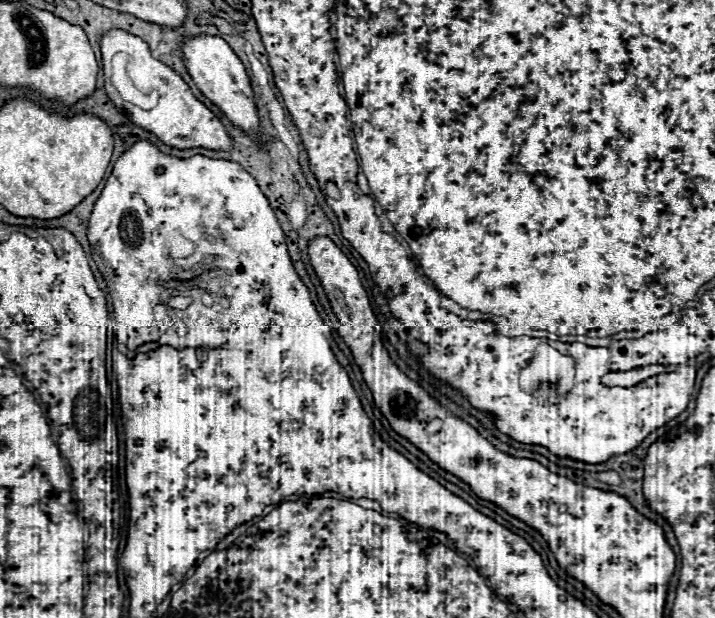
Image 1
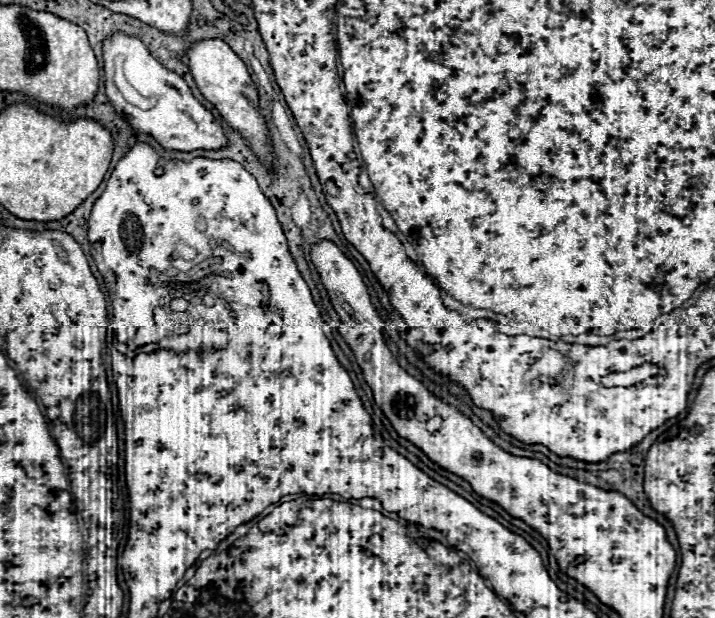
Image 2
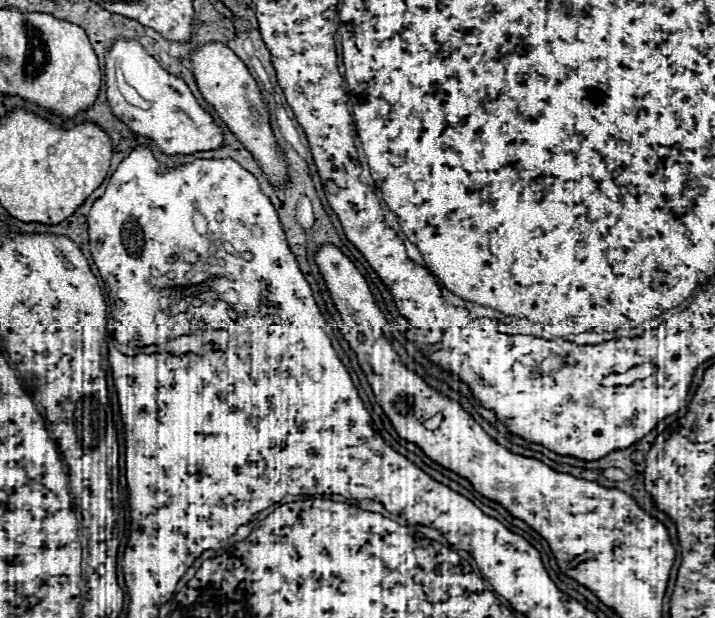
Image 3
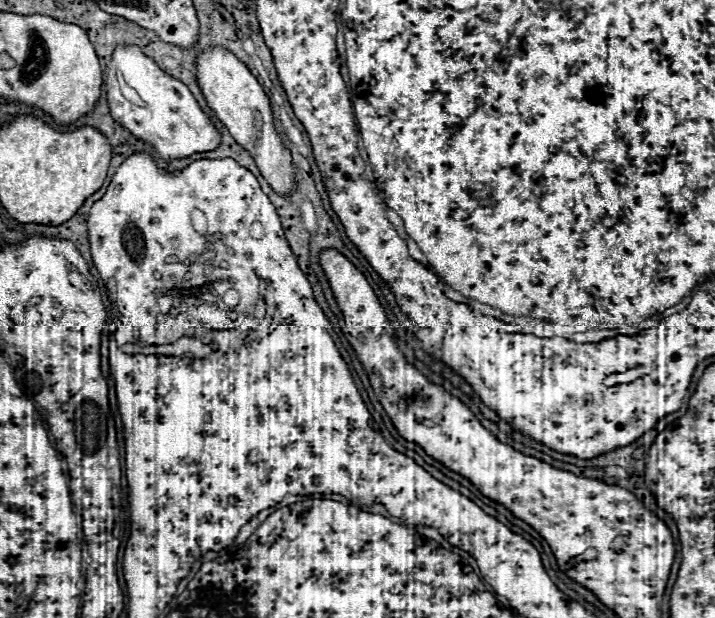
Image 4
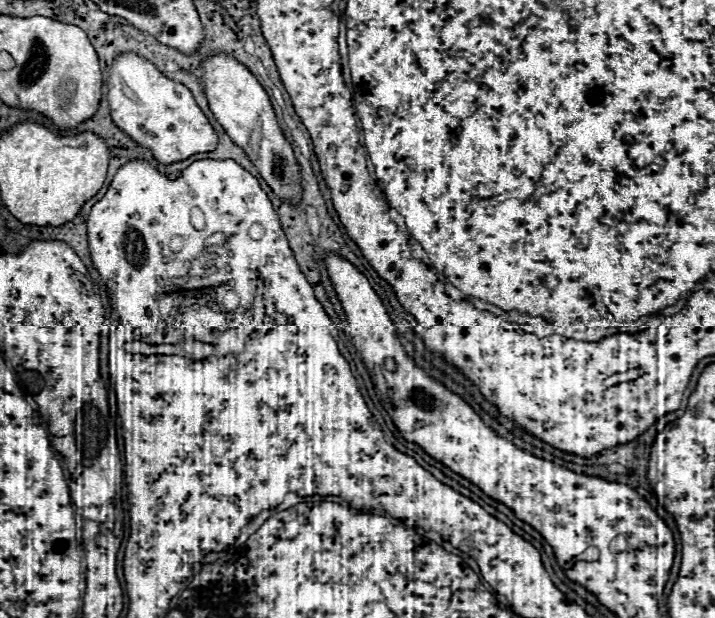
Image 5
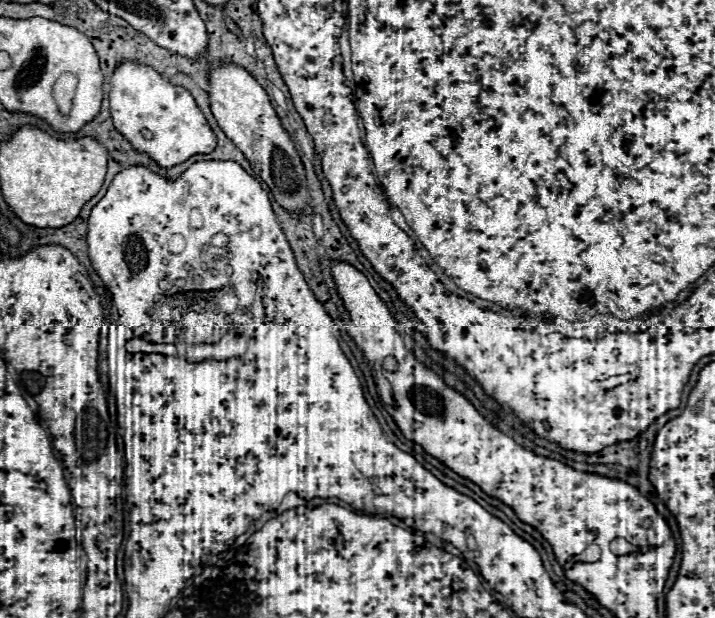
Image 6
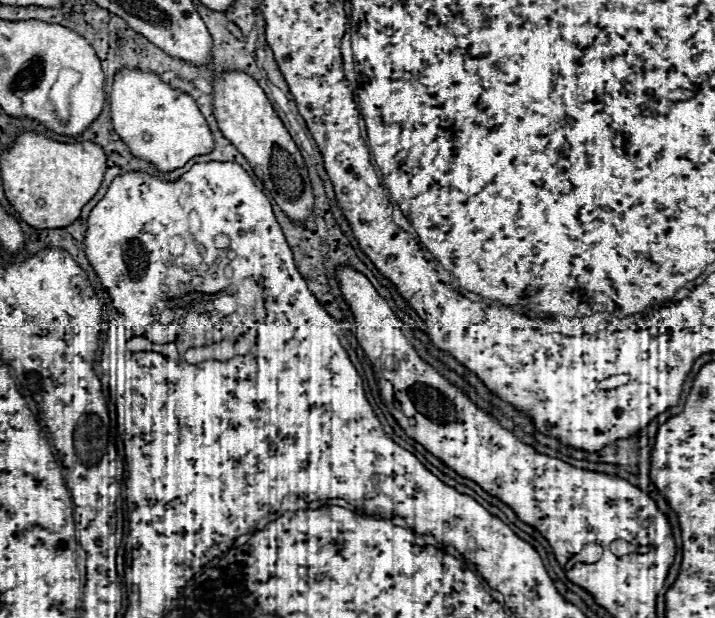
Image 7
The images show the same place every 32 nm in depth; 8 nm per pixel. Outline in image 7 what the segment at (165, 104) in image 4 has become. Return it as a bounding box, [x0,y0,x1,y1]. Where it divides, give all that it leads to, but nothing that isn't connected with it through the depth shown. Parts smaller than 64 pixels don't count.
[110,70,214,172]

